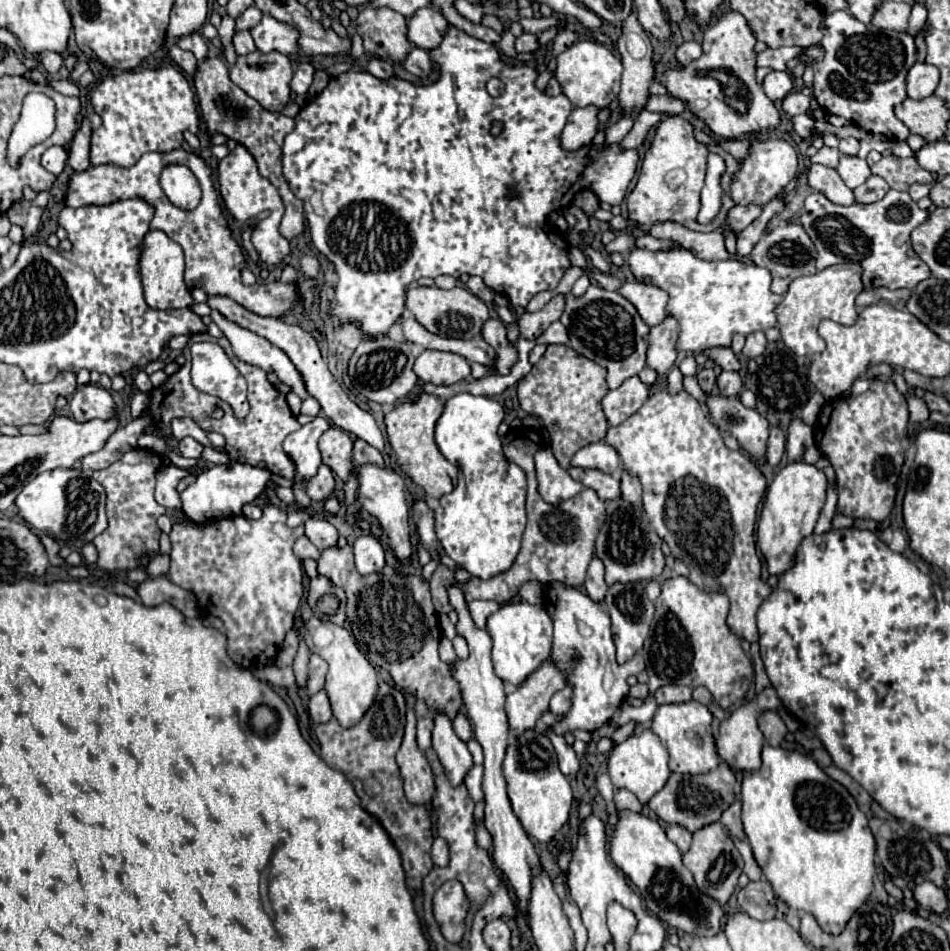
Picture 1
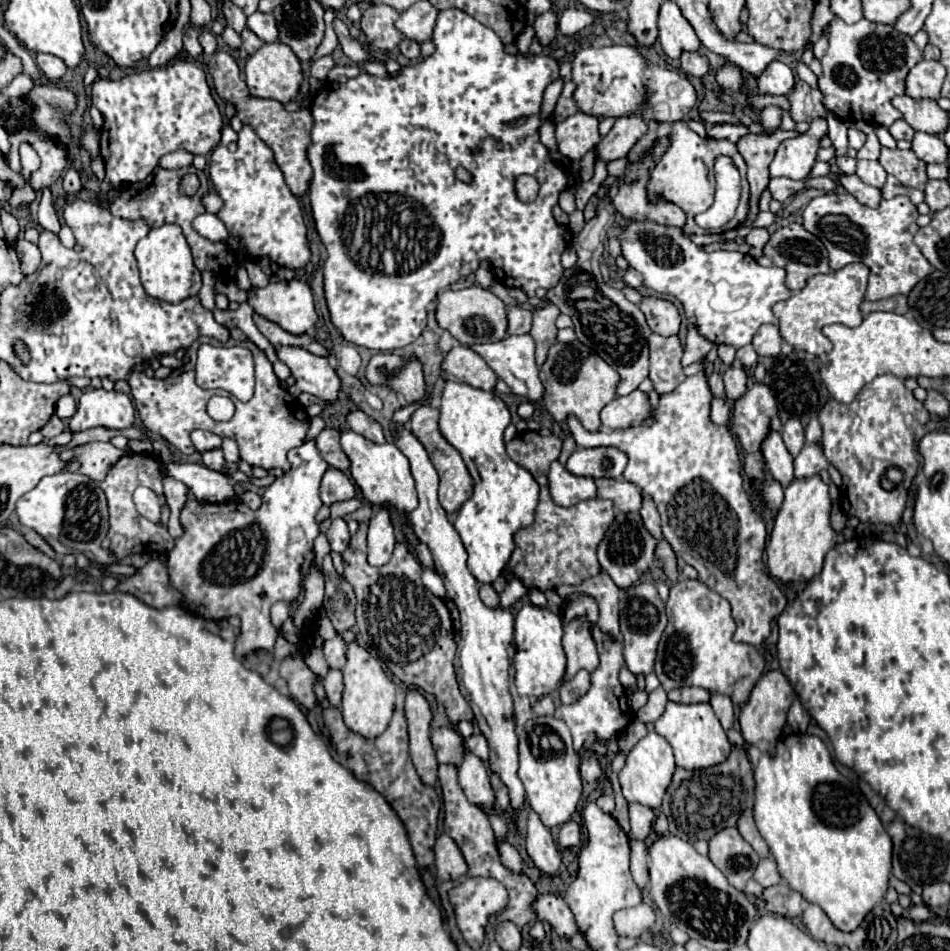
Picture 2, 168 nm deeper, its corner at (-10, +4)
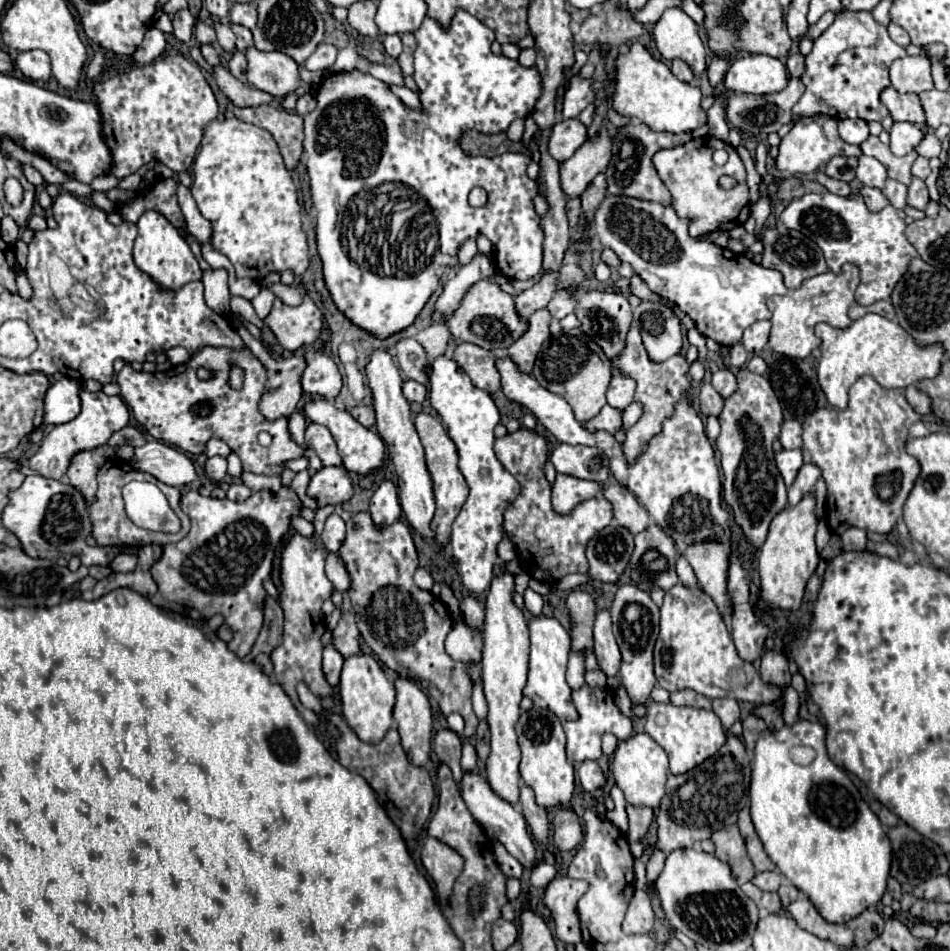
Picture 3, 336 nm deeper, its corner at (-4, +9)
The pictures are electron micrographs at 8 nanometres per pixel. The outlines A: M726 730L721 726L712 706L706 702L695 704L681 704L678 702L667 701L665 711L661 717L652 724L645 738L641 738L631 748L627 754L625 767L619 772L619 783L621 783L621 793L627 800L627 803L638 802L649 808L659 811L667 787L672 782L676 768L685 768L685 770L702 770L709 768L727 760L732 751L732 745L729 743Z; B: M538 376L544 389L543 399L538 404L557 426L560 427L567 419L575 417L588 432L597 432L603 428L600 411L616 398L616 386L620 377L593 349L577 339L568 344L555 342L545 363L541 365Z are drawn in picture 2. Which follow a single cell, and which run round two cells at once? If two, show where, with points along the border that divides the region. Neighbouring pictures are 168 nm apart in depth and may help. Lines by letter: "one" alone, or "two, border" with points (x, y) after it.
A: two, border (652, 726), (668, 741), (672, 748), (674, 761), (678, 766)
B: one

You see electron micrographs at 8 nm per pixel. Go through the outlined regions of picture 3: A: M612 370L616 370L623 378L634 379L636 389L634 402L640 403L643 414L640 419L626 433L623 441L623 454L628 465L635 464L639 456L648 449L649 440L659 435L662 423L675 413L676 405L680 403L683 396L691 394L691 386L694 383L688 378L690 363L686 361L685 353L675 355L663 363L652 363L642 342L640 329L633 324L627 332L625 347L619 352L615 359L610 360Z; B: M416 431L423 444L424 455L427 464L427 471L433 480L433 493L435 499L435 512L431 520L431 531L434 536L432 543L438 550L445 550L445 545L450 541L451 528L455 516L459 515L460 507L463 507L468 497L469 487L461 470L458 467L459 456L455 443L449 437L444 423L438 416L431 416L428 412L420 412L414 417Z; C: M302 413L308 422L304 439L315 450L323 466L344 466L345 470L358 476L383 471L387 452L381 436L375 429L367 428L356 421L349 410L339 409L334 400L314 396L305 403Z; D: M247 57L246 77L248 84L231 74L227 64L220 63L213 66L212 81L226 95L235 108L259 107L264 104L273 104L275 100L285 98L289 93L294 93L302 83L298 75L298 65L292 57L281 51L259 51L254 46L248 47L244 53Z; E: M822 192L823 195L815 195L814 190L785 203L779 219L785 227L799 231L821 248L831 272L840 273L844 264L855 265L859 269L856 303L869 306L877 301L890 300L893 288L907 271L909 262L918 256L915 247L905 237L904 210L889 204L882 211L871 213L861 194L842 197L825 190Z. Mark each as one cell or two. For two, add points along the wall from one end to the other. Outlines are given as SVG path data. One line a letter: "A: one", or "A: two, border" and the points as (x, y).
A: one
B: one
C: two, border (308, 422), (322, 424), (330, 433), (342, 465)
D: two, border (248, 84), (268, 92), (275, 99)
E: one

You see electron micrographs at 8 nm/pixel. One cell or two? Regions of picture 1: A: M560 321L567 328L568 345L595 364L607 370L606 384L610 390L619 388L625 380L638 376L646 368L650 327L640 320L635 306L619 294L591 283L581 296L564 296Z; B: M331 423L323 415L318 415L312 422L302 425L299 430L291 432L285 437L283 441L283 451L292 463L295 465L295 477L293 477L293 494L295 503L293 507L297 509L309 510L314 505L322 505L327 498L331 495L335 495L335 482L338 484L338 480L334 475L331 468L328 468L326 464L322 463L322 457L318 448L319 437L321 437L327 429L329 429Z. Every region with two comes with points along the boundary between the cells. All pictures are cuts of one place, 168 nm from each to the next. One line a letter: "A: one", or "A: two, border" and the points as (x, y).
A: one
B: two, border (321, 462), (318, 469), (306, 482), (305, 487), (306, 494), (314, 504)

